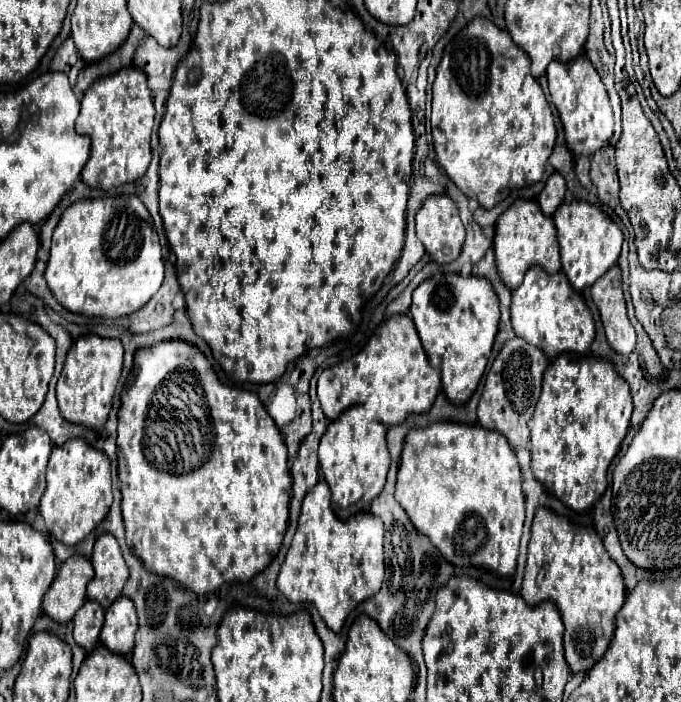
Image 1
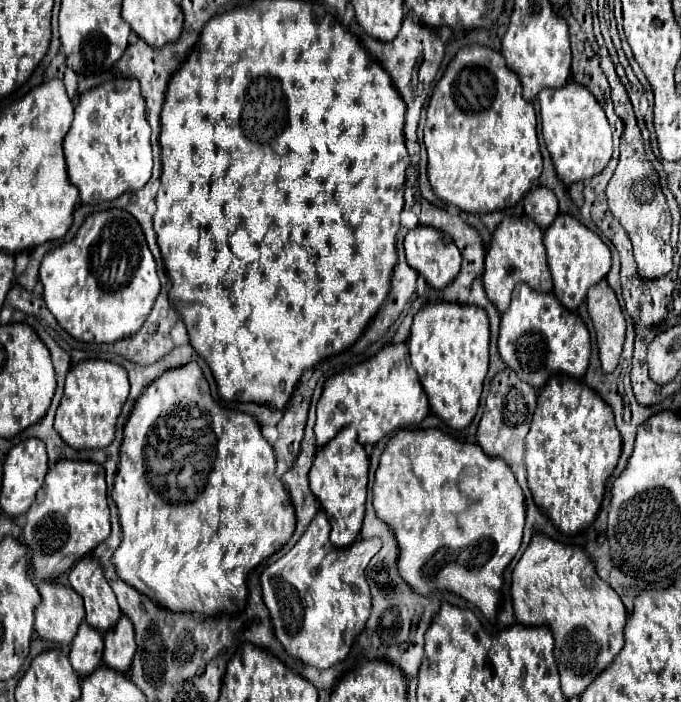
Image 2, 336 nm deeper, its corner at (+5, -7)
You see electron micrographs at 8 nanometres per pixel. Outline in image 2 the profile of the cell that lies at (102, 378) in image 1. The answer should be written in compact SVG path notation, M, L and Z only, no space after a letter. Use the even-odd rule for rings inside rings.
M84 360L72 366L70 372L66 374L64 396L56 410L56 420L54 420L56 432L68 446L76 450L94 450L108 446L114 438L116 418L126 402L128 390L130 384L126 370L114 362Z

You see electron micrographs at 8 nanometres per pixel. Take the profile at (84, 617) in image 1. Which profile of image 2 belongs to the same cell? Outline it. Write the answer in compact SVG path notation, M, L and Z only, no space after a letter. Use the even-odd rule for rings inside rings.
M86 622L80 624L78 634L72 640L70 664L80 676L88 676L102 664L102 634Z

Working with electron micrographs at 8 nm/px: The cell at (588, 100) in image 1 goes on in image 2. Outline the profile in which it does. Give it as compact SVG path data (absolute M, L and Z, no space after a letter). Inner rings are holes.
M570 80L562 88L544 88L538 100L544 142L554 160L558 178L564 184L572 184L590 180L602 172L612 158L612 130L602 106L590 96L590 90Z

